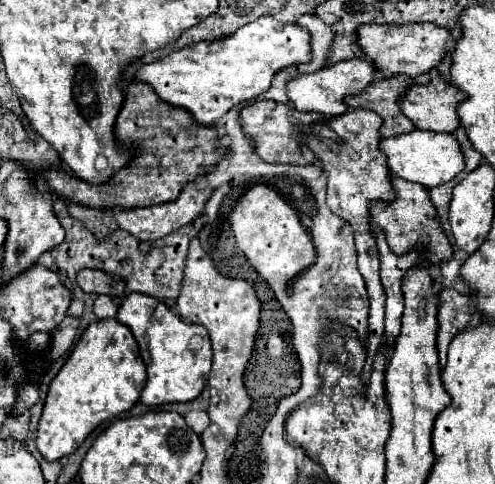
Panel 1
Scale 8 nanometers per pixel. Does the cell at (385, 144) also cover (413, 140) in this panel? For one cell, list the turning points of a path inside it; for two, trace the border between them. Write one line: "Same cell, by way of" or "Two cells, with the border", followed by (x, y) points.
Same cell, by way of (399, 147)

